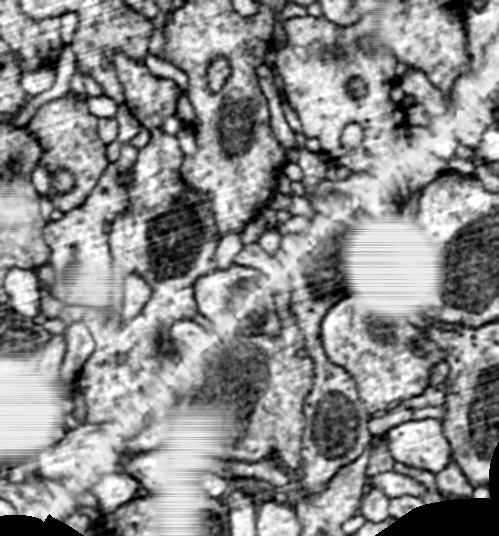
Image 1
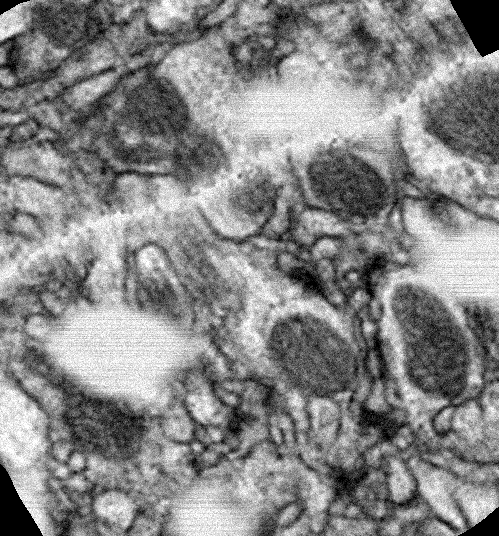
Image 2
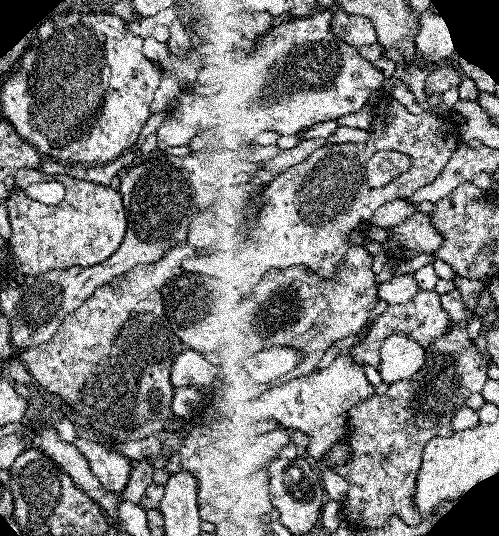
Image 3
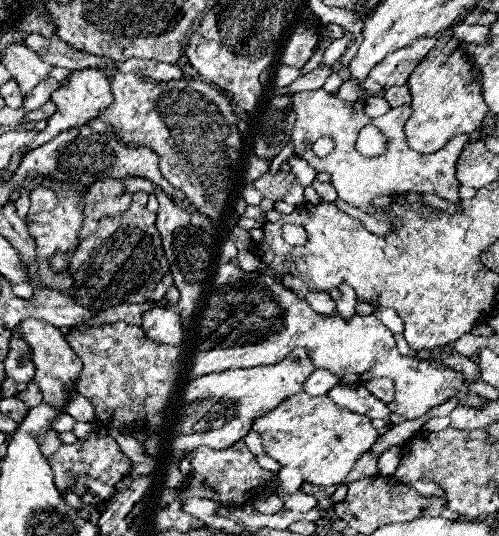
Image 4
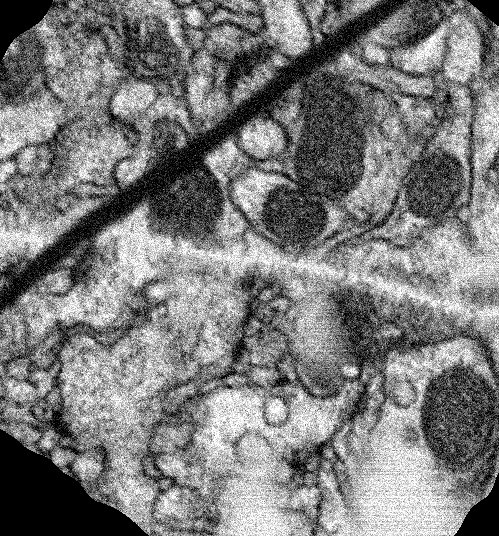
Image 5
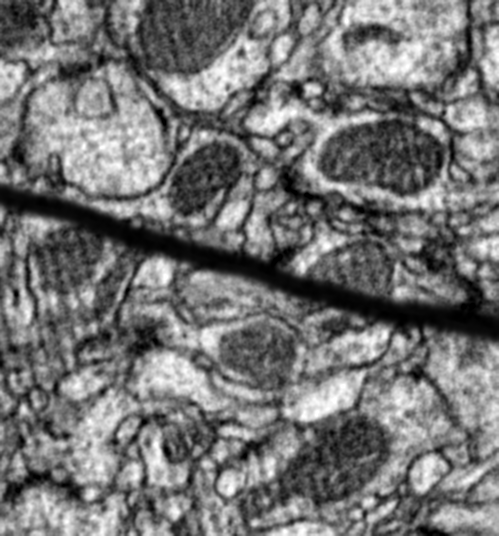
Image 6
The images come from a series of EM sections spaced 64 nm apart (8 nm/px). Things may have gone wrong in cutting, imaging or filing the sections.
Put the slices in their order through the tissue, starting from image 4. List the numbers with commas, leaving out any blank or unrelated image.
4, 5, 1, 3, 2, 6

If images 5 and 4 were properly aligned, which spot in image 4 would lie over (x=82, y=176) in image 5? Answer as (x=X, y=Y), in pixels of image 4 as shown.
(x=255, y=468)

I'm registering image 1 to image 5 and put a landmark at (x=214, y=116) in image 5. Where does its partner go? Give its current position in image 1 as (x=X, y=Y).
(x=86, y=333)

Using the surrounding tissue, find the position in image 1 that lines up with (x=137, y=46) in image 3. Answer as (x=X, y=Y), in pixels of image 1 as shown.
(x=472, y=182)

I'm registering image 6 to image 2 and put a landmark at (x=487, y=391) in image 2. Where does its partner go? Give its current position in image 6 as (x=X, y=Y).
(x=451, y=119)

